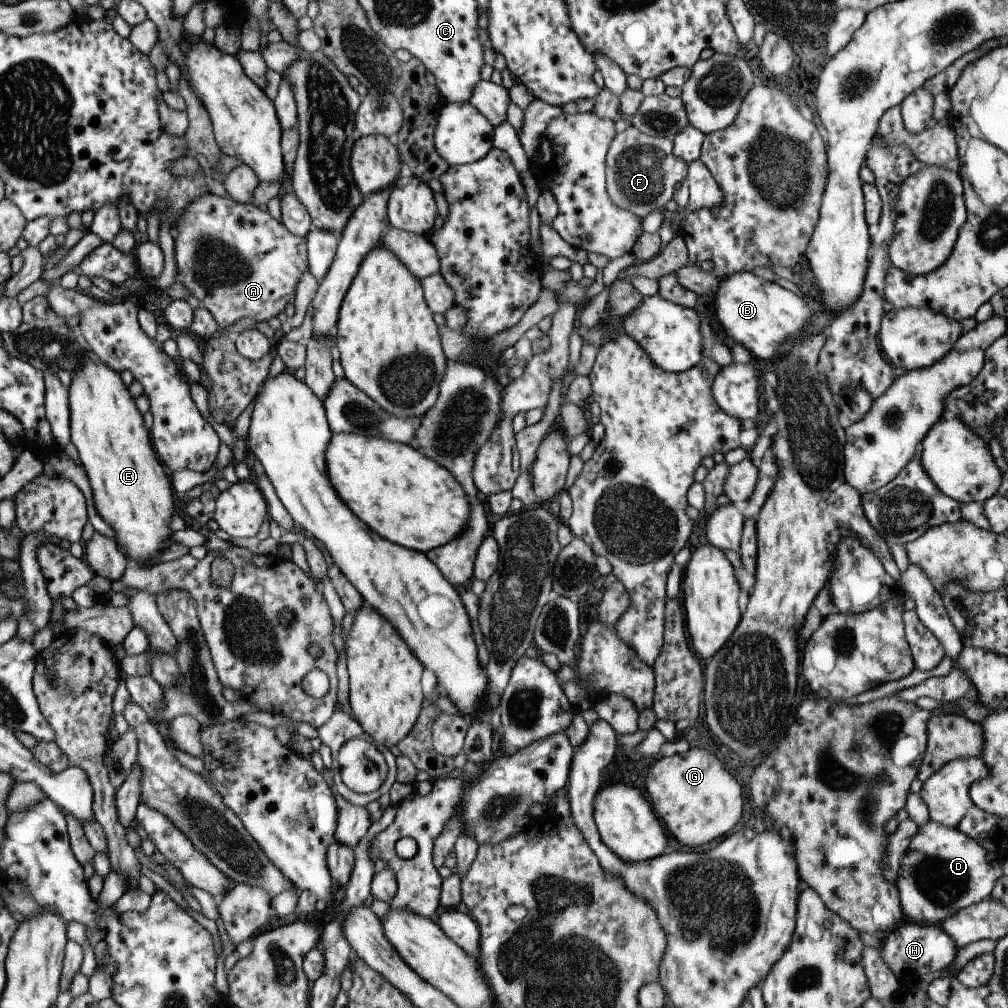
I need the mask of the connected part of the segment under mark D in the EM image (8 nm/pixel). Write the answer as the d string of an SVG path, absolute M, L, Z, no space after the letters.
M927 821L918 827L908 850L899 861L896 887L902 914L915 924L939 925L958 910L989 898L995 882L1002 875L1000 862L1000 857L995 851L987 852L976 840L965 836L959 830Z

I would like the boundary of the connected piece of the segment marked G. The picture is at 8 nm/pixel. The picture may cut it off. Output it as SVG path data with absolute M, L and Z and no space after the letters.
M693 748L685 754L661 757L651 763L646 774L645 792L655 816L668 836L687 848L709 844L725 836L741 818L741 788L713 755Z

